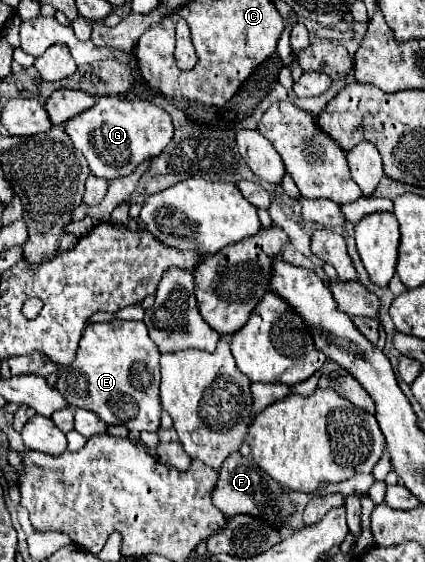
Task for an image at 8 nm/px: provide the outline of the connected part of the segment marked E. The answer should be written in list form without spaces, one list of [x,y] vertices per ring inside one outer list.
[[[120,321],[88,323],[78,345],[78,355],[68,369],[58,375],[56,389],[66,397],[72,407],[82,407],[96,413],[108,425],[124,425],[132,433],[156,431],[160,427],[160,351],[148,335],[144,321]]]

